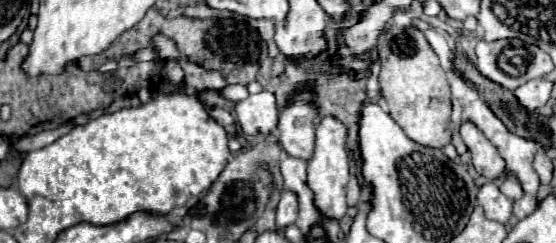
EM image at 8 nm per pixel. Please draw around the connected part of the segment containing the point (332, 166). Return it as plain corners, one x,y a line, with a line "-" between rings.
326,116
316,124
316,152
308,162
308,186
314,192
316,206
328,218
340,220
346,214
346,184
348,184
348,152
346,152
346,126
334,118

